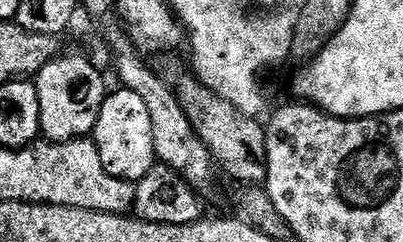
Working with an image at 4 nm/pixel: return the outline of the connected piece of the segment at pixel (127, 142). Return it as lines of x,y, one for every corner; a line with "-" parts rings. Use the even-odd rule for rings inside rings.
121,87
118,90
106,96
91,139
97,145
99,159
103,159
103,167
107,167
107,175
136,183
142,181
157,161
155,135
151,135
151,115
147,115
143,99
130,89

